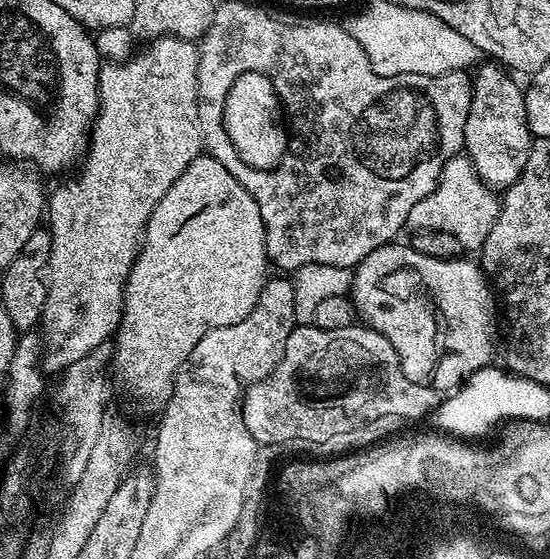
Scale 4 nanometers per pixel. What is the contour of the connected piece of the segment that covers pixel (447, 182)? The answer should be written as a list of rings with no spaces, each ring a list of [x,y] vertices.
[[[457,155],[444,164],[434,191],[430,191],[426,199],[418,199],[418,203],[414,203],[408,216],[407,228],[412,231],[446,232],[457,237],[464,251],[479,251],[484,248],[486,235],[490,235],[490,227],[494,227],[498,219],[501,204],[501,198],[489,189],[472,166],[471,158]]]

